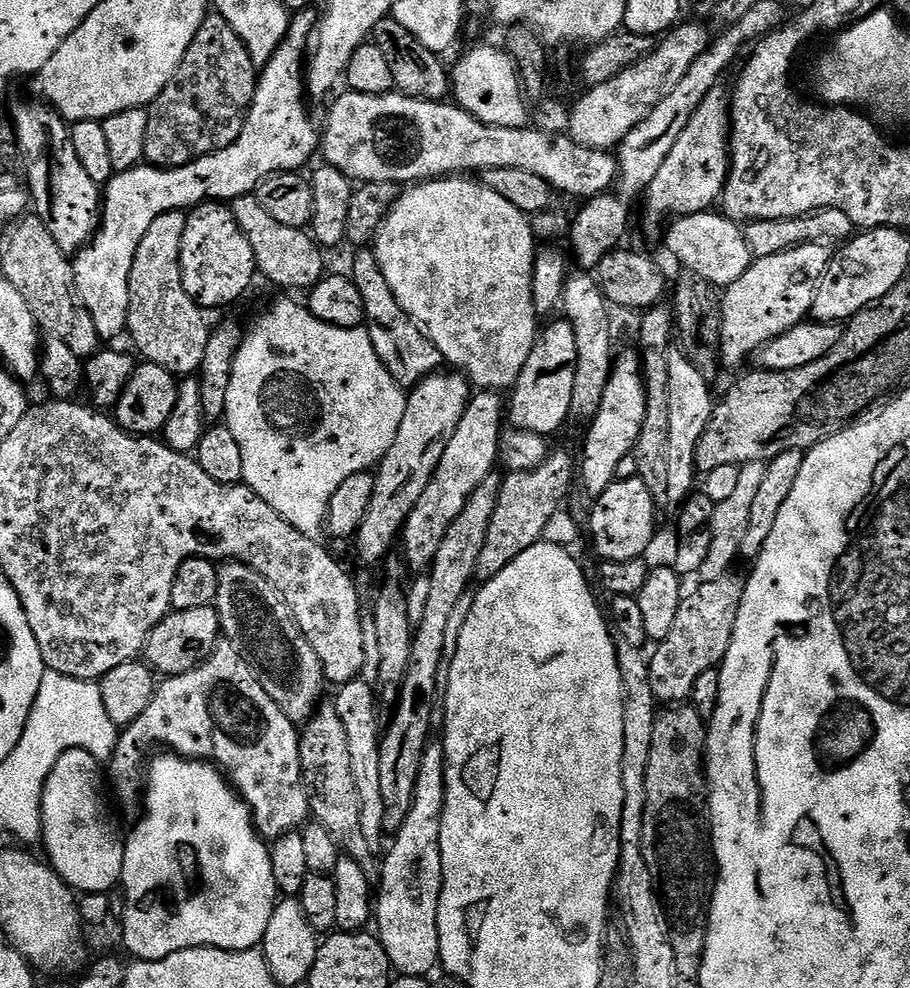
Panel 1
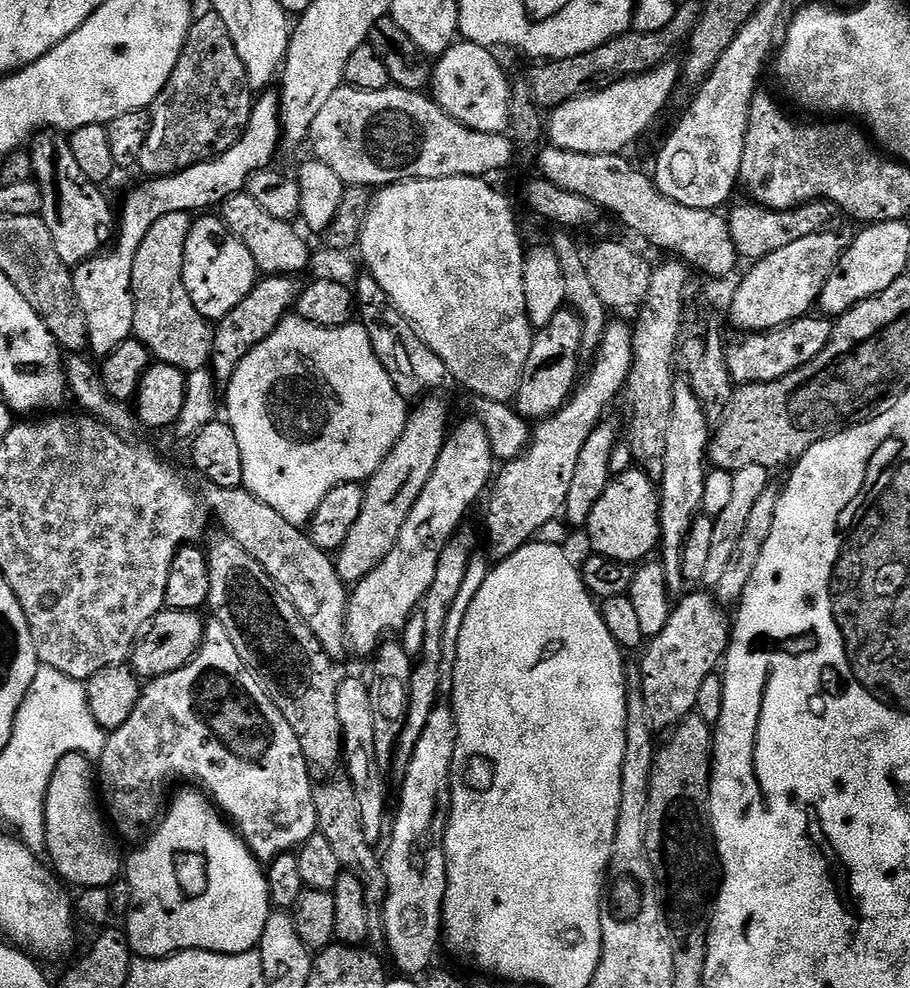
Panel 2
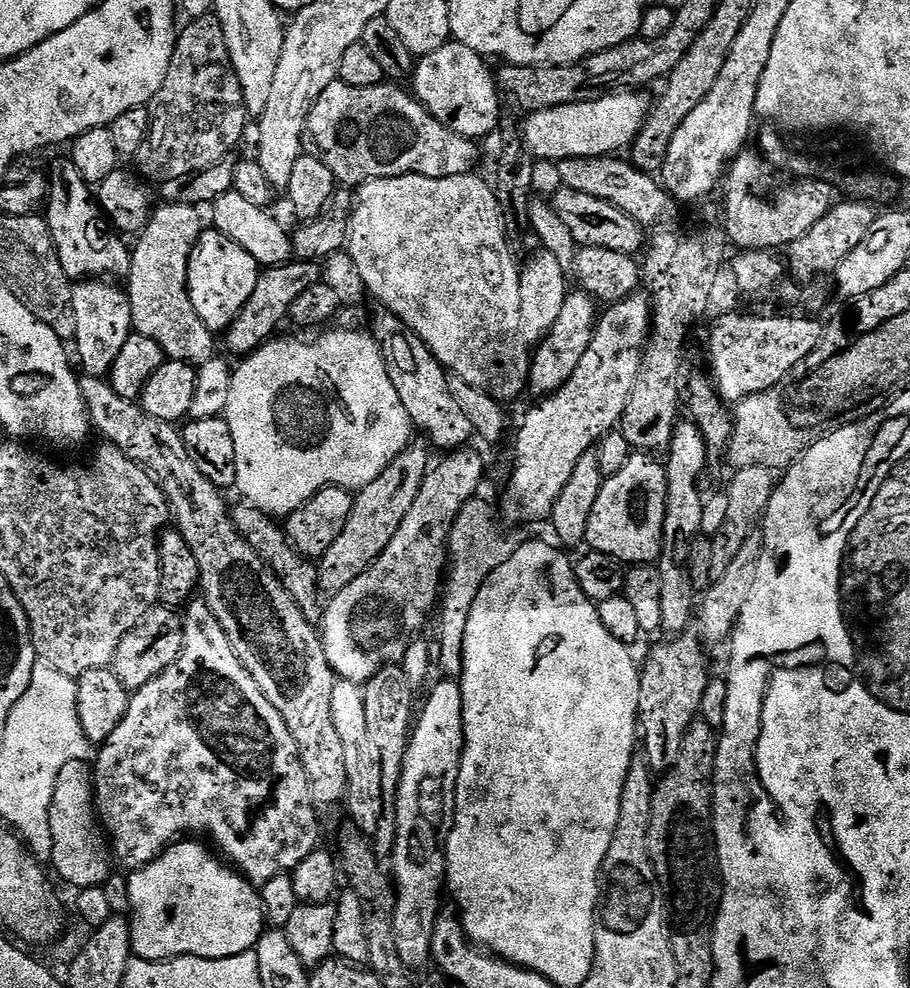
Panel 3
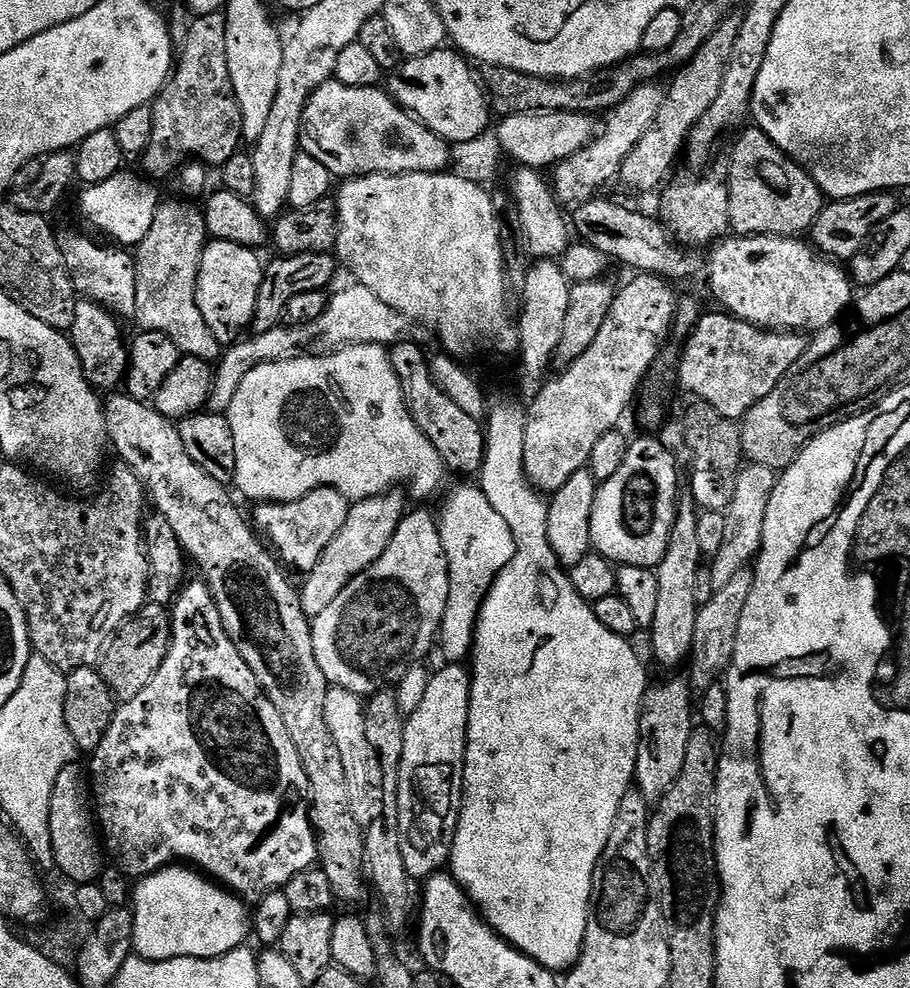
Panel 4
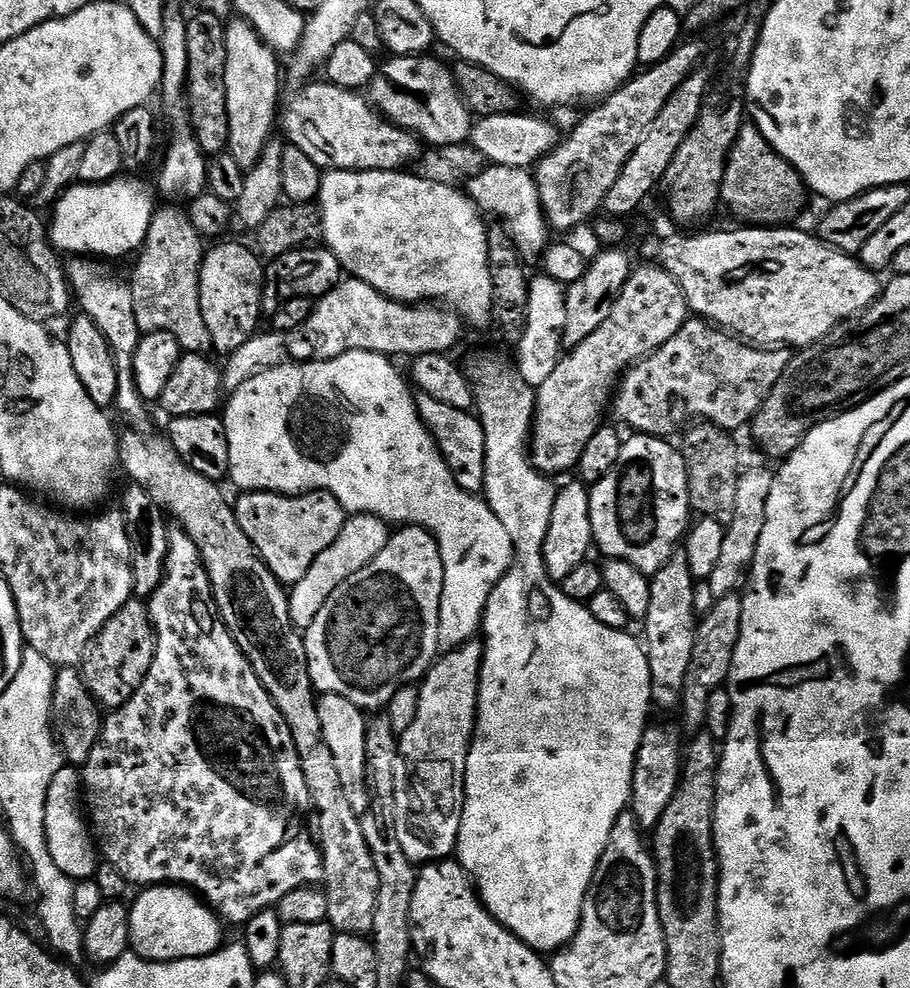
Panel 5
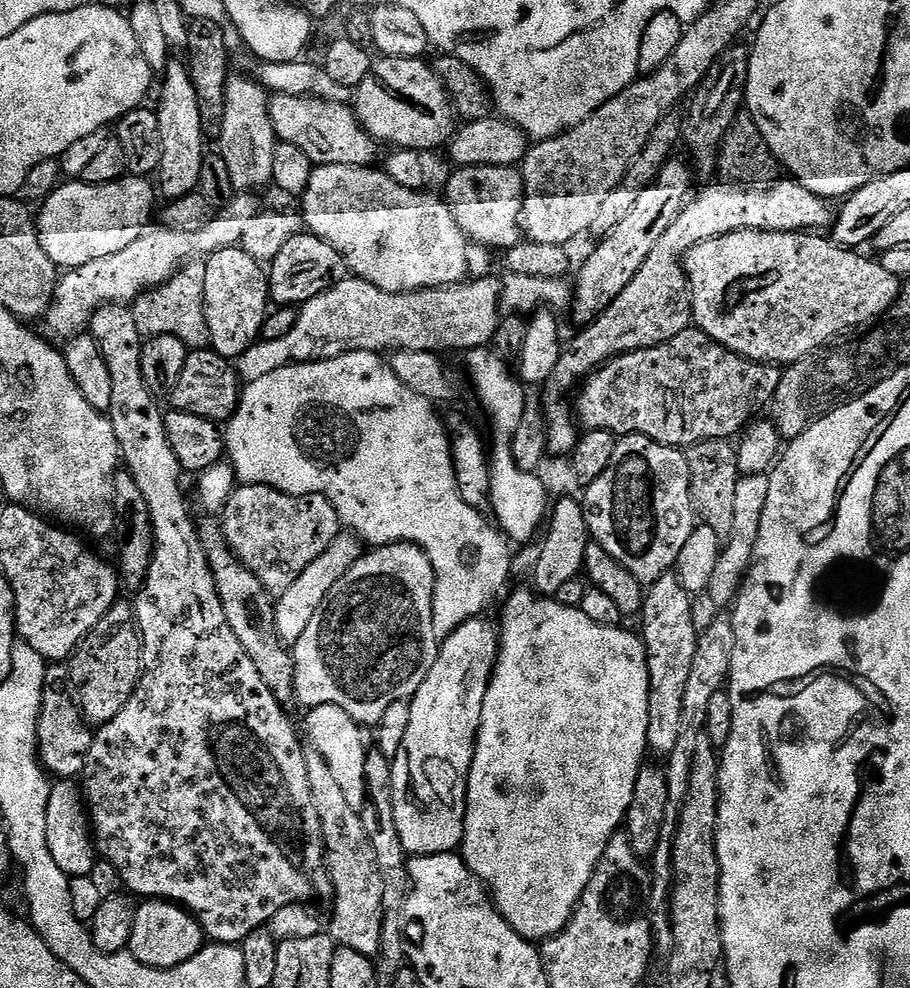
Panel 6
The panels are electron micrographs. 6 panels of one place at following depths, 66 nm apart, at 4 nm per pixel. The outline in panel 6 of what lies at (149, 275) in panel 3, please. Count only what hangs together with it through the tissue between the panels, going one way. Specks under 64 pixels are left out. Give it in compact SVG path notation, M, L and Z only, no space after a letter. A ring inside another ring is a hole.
M192 262L175 272L167 284L147 289L140 297L132 301L130 311L134 314L134 323L140 335L173 336L178 338L190 350L204 350L211 345L210 326L206 326L204 295L206 294L206 270L204 264Z

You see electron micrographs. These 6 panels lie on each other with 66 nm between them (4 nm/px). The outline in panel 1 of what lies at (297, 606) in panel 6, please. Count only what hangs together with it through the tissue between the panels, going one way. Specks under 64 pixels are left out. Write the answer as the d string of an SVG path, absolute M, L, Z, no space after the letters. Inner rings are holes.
M437 370L407 393L406 414L402 414L402 426L391 444L390 450L380 459L374 475L374 498L370 498L370 510L362 518L354 537L356 552L368 564L385 559L397 547L404 531L404 524L410 518L418 498L430 486L442 454L466 414L466 406L474 395L473 385L467 376L455 370ZM448 371L448 372L444 372ZM392 548L392 549L391 549Z

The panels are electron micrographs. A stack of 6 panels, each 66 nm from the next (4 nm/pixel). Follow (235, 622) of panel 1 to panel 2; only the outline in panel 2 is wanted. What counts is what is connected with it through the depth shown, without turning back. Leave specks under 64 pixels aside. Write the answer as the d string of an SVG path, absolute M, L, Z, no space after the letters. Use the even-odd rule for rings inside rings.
M220 534L206 551L210 566L207 607L212 608L211 615L226 626L238 658L259 680L282 718L290 722L290 730L300 739L309 765L317 773L330 771L339 760L341 763L344 743L336 705L338 677L332 673L333 657L324 653L287 594L231 536Z

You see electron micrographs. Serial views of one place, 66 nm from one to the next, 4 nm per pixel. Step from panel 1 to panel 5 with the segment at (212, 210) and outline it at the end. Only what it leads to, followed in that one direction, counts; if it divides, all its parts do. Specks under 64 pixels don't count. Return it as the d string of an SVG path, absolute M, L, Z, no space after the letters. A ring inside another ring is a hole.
M240 244L209 247L204 257L204 264L200 268L202 318L206 318L212 347L217 353L220 351L224 352L223 354L231 354L240 346L246 346L246 342L250 342L250 338L256 335L261 327L266 268L263 263L260 265L261 257L253 252Z

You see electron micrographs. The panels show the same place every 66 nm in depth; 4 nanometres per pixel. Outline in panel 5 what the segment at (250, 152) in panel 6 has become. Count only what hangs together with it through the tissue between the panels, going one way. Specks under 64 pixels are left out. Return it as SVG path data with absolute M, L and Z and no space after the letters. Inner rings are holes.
M243 18L236 19L229 19L226 24L226 110L230 118L226 152L240 168L251 170L268 149L272 131L278 128L282 64L276 61L277 53L257 34L252 24Z

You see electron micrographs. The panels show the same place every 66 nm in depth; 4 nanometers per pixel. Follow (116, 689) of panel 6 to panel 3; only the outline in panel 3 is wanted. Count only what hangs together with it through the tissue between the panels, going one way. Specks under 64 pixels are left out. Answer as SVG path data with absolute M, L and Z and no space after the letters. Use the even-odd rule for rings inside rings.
M167 606L151 608L144 620L134 626L118 644L118 650L111 662L111 669L124 688L135 690L146 686L158 674L162 674L182 654L184 649L184 622L179 611Z

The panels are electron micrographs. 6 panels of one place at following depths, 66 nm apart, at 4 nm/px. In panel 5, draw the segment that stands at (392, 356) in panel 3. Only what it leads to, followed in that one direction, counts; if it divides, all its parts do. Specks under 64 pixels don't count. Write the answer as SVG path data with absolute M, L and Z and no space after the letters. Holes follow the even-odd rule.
M417 391L415 398L420 421L436 439L446 466L450 466L454 482L458 482L458 486L470 494L483 493L486 482L486 430L482 430L480 417L469 410L446 406L446 402L438 402L438 398L430 398L430 394L425 392Z

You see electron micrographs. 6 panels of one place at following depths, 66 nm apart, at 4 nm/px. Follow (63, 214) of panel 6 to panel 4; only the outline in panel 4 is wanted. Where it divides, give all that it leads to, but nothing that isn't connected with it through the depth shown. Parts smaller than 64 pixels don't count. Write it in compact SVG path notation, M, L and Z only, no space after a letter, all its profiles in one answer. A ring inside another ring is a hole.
M122 170L114 174L114 178L106 178L106 182L87 185L80 196L80 212L90 227L112 239L109 241L120 246L139 246L142 238L150 234L150 225L154 223L154 214L160 208L162 197L156 193L157 185L151 179L128 171Z

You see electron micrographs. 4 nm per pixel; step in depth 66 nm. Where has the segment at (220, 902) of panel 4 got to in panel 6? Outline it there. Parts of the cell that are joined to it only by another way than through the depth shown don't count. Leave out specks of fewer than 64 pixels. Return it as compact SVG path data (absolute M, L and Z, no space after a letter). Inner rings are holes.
M148 898L136 909L134 930L127 951L138 962L151 968L173 968L198 954L205 947L206 935L200 921L187 908L166 900Z

